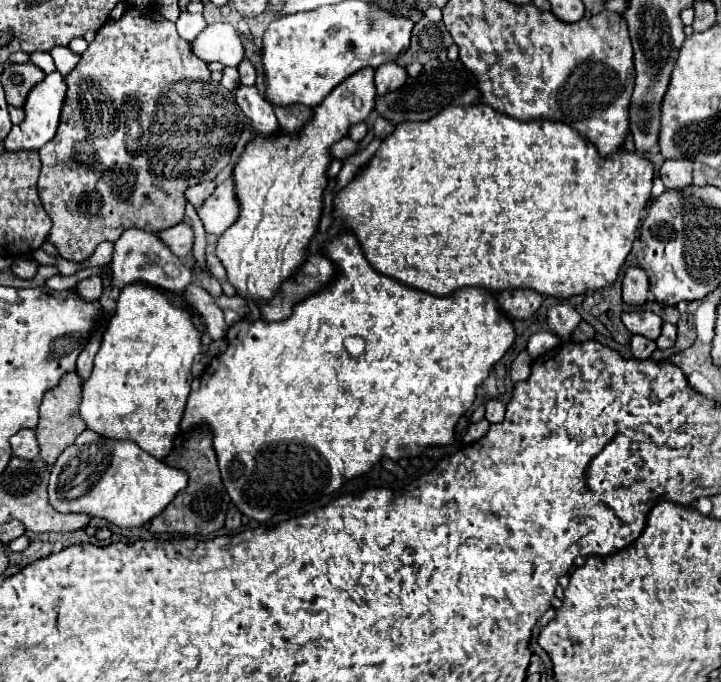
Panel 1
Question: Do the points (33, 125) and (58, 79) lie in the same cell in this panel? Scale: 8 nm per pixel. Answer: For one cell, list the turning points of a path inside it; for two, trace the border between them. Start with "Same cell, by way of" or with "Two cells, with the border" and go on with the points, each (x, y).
Same cell, by way of (40, 120), (45, 106)

